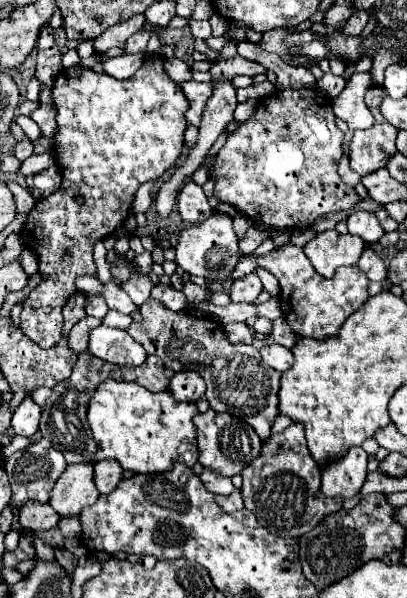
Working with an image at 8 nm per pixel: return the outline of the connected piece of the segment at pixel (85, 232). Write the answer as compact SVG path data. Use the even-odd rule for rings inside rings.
M146 57L144 65L128 81L118 81L106 73L94 73L82 67L76 69L76 75L74 67L62 69L52 87L52 99L58 123L52 155L62 171L62 185L60 191L54 191L48 199L40 199L34 205L22 229L24 245L38 257L38 273L42 275L42 281L24 301L20 313L20 329L42 349L50 349L62 339L62 307L64 303L68 303L72 293L80 293L76 287L76 279L84 275L98 277L92 259L94 243L120 229L130 215L134 191L142 183L158 179L180 157L186 131L184 113L188 109L188 99L180 95L178 83L174 83L164 73L162 57ZM78 195L84 197L84 203L76 201Z

